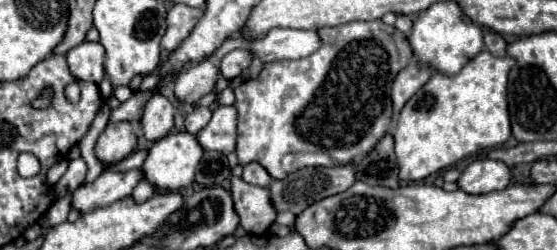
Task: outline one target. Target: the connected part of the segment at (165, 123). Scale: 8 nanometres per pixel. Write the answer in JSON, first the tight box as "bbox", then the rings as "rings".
{"bbox":[141,93,175,141],"rings":[[[159,93],[153,95],[141,119],[145,137],[149,141],[157,141],[165,137],[173,129],[173,117],[175,117],[175,107],[171,105],[171,101]]]}

